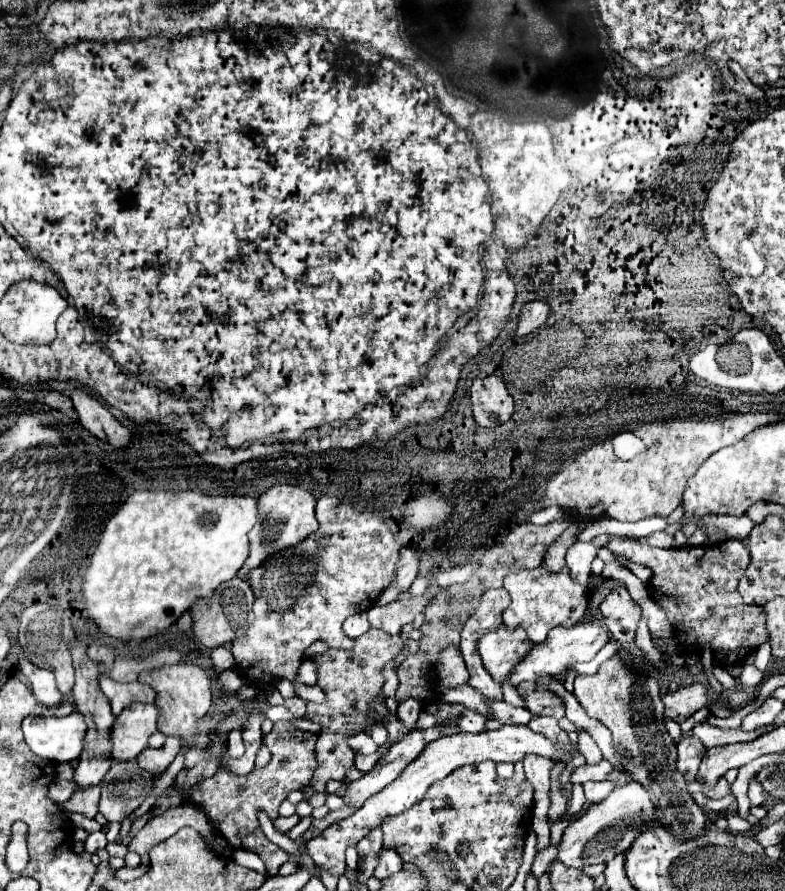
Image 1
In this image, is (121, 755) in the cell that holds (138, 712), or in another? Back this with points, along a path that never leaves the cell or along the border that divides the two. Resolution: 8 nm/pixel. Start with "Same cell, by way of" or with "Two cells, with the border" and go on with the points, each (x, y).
Same cell, by way of (142, 737)

